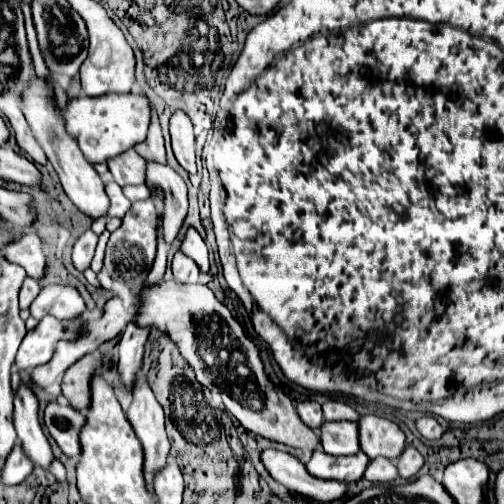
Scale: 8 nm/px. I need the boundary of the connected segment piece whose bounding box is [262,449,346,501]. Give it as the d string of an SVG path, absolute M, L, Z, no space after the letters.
M270 449L262 453L262 463L268 469L268 473L288 487L290 491L300 491L300 495L308 495L316 501L332 501L344 495L346 485L338 481L324 481L318 477L312 477L304 463L300 463L294 455L278 449Z

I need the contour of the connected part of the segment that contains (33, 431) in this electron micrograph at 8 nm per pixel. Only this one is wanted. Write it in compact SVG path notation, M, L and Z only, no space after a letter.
M20 383L14 393L14 427L26 455L36 465L48 467L52 461L52 449L38 419L36 393L26 383Z

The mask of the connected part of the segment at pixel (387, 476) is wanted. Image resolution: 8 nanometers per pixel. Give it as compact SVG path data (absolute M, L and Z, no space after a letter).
M372 459L368 463L368 469L364 473L364 477L372 483L390 483L394 479L398 479L398 469L390 459Z

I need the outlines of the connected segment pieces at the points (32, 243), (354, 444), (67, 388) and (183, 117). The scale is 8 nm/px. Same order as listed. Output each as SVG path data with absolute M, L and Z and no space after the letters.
M24 235L20 241L8 245L2 249L2 255L12 261L18 263L20 267L26 269L26 273L32 279L42 279L46 273L46 253L44 253L44 241L36 235Z
M324 421L320 427L320 445L328 455L358 453L358 423L352 421Z
M84 355L84 359L78 359L64 375L62 381L62 393L70 401L74 409L84 413L90 407L92 399L92 379L94 375L102 375L104 371L110 371L112 363L108 359L96 359L94 355Z
M174 111L170 117L170 137L172 137L172 151L176 161L190 173L196 173L196 147L194 147L194 133L192 121L184 111Z

